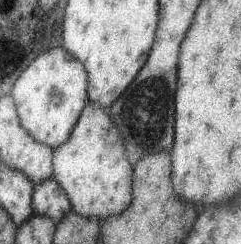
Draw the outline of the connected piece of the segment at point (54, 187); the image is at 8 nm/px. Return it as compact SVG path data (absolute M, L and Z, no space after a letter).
M53 176L34 184L33 207L36 213L50 217L55 224L73 210L66 191Z

